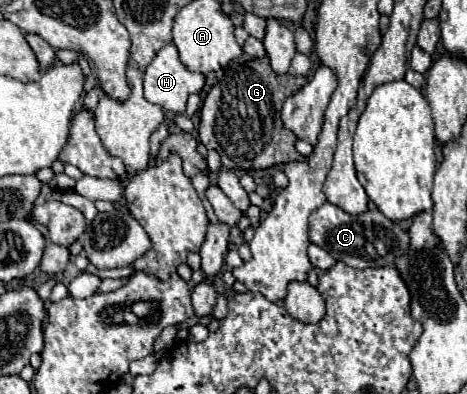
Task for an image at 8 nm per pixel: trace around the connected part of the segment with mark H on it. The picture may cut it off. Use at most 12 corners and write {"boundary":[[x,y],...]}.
{"boundary":[[170,43],[144,69],[144,97],[184,113],[200,93],[202,73],[190,71]]}

